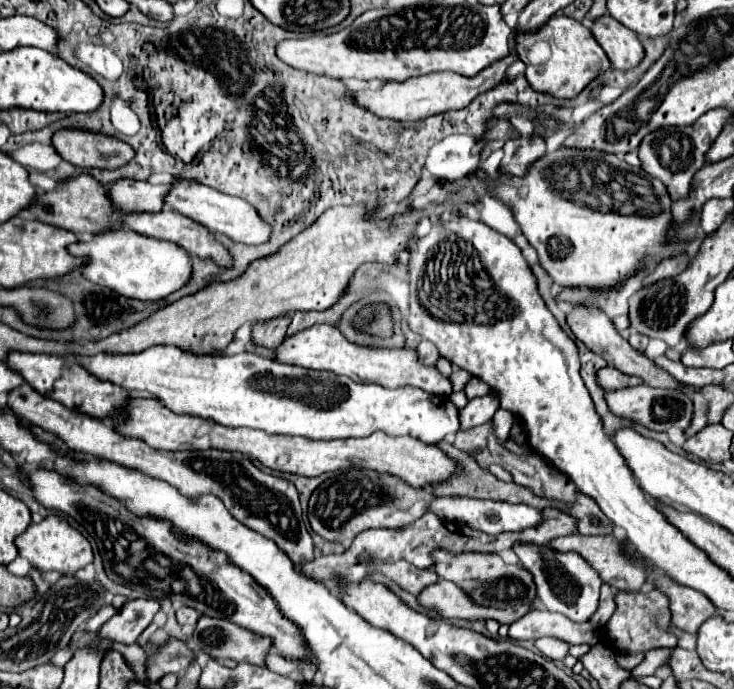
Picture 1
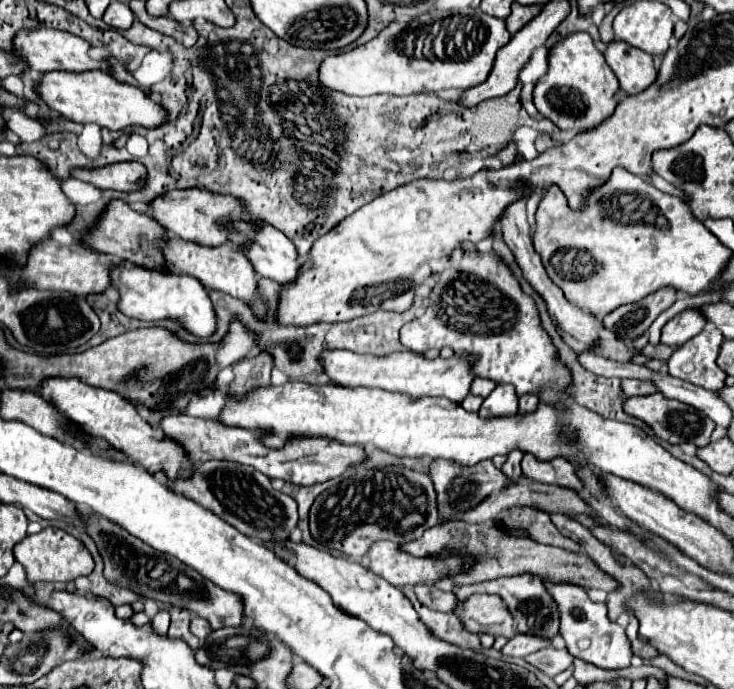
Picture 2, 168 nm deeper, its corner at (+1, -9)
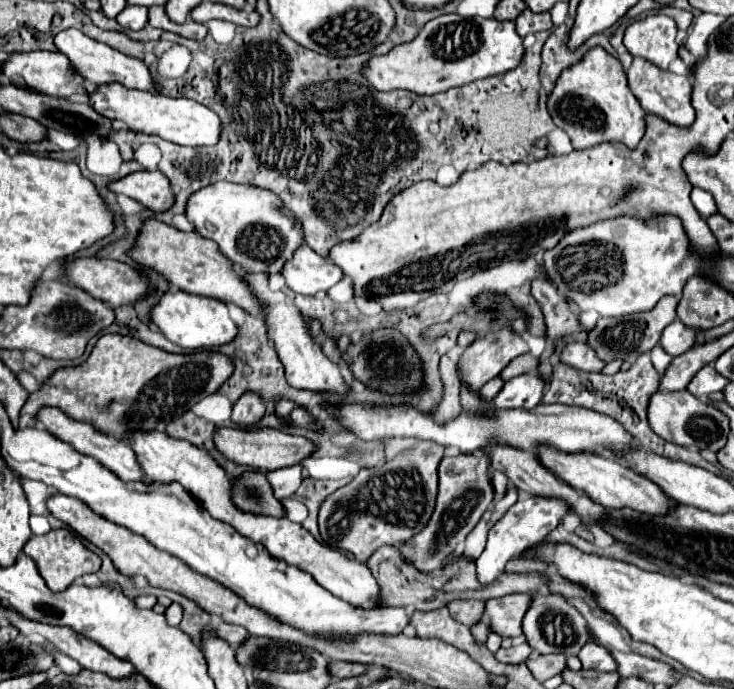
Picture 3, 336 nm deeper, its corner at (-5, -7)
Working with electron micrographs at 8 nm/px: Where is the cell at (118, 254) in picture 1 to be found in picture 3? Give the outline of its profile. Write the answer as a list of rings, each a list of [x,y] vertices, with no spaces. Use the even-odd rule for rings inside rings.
[[[168,291],[162,295],[158,305],[154,307],[150,321],[178,347],[202,351],[202,349],[216,349],[236,339],[238,327],[228,315],[228,307],[214,299],[206,299],[200,295],[188,295],[186,291]]]

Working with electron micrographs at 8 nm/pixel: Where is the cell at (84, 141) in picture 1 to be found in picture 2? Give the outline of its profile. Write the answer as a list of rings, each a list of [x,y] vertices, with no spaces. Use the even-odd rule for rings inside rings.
[[[138,161],[112,163],[96,169],[72,169],[72,177],[92,183],[98,189],[116,189],[116,191],[134,191],[142,187],[146,177],[146,167]]]

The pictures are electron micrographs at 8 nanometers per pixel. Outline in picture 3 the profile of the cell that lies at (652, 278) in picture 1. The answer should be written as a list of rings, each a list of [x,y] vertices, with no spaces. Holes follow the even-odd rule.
[[[666,295],[658,301],[658,305],[650,313],[636,313],[636,315],[626,315],[626,317],[606,317],[598,319],[596,327],[588,333],[588,347],[596,351],[596,355],[608,363],[612,359],[622,359],[622,361],[634,361],[638,355],[648,353],[654,349],[660,341],[660,335],[666,325],[670,325],[676,319],[676,305],[678,299],[672,295]]]

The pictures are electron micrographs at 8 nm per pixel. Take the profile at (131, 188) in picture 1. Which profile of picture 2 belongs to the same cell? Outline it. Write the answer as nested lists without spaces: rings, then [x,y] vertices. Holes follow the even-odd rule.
[[[200,187],[172,191],[172,193],[166,193],[164,197],[156,197],[154,201],[150,201],[150,211],[152,211],[152,219],[160,221],[160,225],[164,225],[164,229],[168,229],[168,235],[176,235],[186,241],[196,241],[200,245],[212,245],[212,247],[228,241],[228,231],[224,229],[226,223],[230,223],[234,219],[258,221],[256,217],[248,217],[244,213],[244,205],[240,201],[236,201],[234,197],[214,195]]]

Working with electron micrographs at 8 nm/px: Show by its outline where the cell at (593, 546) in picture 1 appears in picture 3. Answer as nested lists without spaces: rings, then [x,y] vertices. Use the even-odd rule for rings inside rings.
[[[398,545],[396,547],[380,547],[368,561],[366,565],[370,567],[372,575],[376,577],[380,585],[380,595],[378,595],[378,605],[382,607],[408,607],[408,609],[418,609],[418,611],[434,611],[446,607],[450,601],[456,599],[480,599],[488,601],[494,597],[502,597],[506,593],[526,593],[530,589],[536,589],[544,583],[544,577],[538,573],[528,573],[528,575],[508,575],[504,573],[496,583],[482,587],[476,579],[476,565],[468,563],[466,559],[450,559],[450,565],[446,565],[442,571],[436,573],[422,573],[416,571],[414,565],[406,563],[400,557]]]

